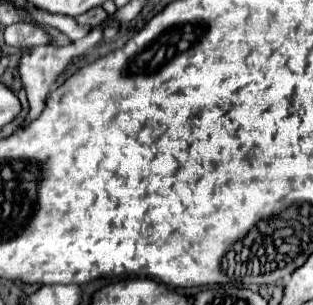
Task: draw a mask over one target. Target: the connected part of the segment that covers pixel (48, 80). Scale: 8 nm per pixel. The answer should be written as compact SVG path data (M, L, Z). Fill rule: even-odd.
M102 23L93 27L87 36L75 41L75 44L68 45L67 47L55 48L52 46L38 46L21 57L19 73L21 73L21 81L23 81L27 99L29 99L30 111L28 117L18 126L18 128L28 125L33 119L37 118L39 111L41 111L41 107L45 105L45 99L47 99L51 87L55 85L55 81L57 81L60 73L66 68L66 65L68 65L69 61L74 56L89 53L90 50L97 47L103 39L104 28L105 26Z

